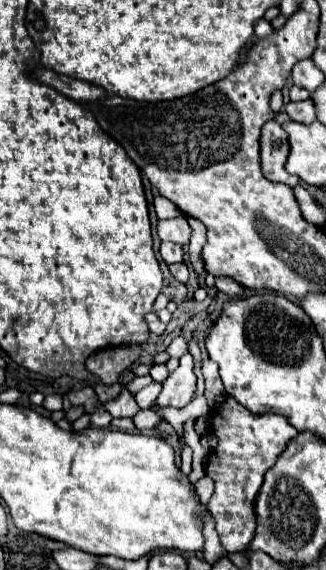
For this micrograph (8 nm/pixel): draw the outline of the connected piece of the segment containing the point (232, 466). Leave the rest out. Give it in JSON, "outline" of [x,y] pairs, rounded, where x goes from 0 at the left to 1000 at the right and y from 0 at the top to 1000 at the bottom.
{"outline":[[[690,696],[641,725],[641,756],[666,767],[666,784],[641,795],[635,833],[660,844],[660,865],[647,868],[635,893],[660,911],[678,956],[696,970],[739,970],[764,960],[782,939],[782,896],[776,882],[807,847],[807,833],[887,770],[911,763],[911,753],[868,728],[776,728],[715,696]]]}

